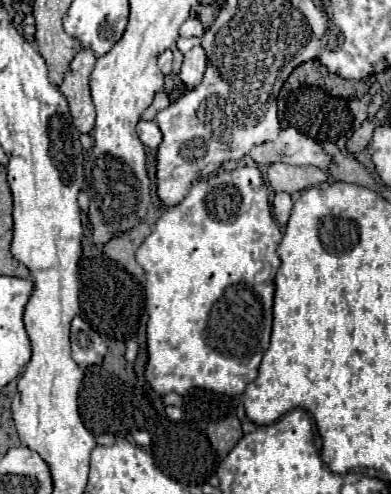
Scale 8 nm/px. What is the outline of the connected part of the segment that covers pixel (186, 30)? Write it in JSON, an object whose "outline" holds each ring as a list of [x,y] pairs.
{"outline":[[[188,19],[182,27],[180,27],[180,35],[182,37],[202,37],[204,35],[204,27],[198,19]]]}

